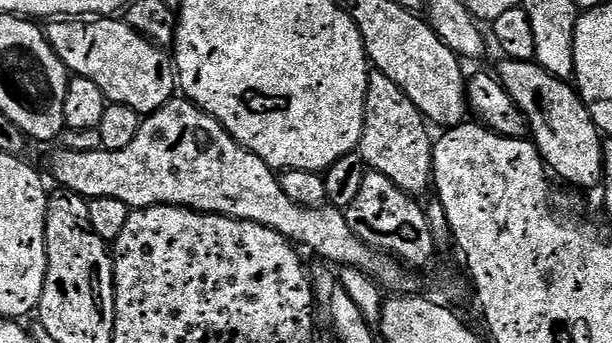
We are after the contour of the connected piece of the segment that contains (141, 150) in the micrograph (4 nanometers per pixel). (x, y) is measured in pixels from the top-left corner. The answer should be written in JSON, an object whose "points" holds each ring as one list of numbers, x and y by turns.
{"points":[[173,98,157,112,147,113,140,121,138,135,134,137,134,142,130,142,130,146,126,146,126,150,106,150,99,146,93,148,93,152,83,152,80,148,64,148,61,152,53,154,52,176,59,187,68,188,88,200,118,198,118,202,126,202,126,206,133,210,172,204,176,208,191,208,193,212,249,220,282,234,292,241,293,245,305,244,322,259,329,260,324,261,329,265,360,268,372,277,381,289,389,293,408,294,413,291,413,273,396,257,362,242,362,238,358,238,354,230,350,230,348,217,341,209,331,206,307,208,298,206,298,202,290,202,290,198,286,198,286,190,280,184,280,176,274,169,262,162,258,154,254,154,249,148,243,148,213,116,203,112,191,100]]}

